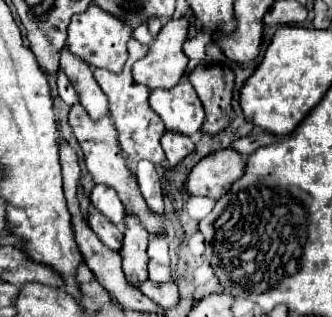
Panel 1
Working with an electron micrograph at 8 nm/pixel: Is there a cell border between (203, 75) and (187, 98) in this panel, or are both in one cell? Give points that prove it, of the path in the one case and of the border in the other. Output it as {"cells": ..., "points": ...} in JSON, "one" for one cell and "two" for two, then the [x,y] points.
{"cells":"two","points":[[186,76],[192,83],[194,90],[198,93],[198,98],[205,110],[201,131]]}

